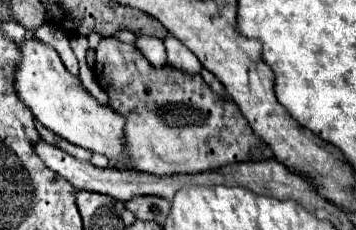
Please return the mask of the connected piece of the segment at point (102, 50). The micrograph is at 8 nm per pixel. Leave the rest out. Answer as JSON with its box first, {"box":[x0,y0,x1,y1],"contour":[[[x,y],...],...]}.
{"box":[93,37,263,177],"contour":[[[105,37],[97,45],[93,75],[99,87],[109,95],[109,107],[125,117],[125,153],[129,157],[127,167],[133,171],[157,177],[203,173],[223,165],[247,161],[249,153],[255,147],[263,145],[261,139],[253,133],[247,119],[235,107],[235,103],[215,95],[211,87],[201,79],[201,75],[187,75],[167,65],[155,69],[135,49],[135,45],[127,45],[117,37]]]}

